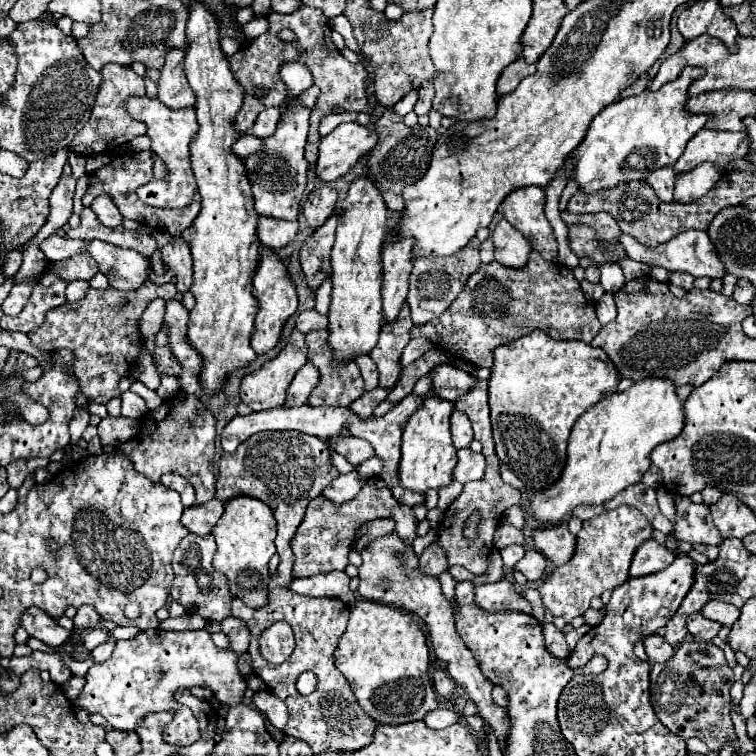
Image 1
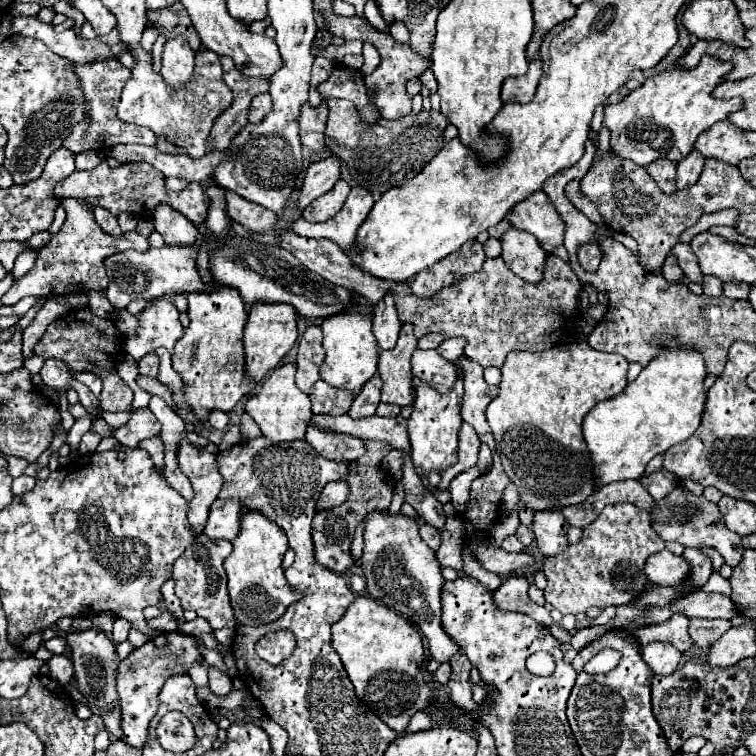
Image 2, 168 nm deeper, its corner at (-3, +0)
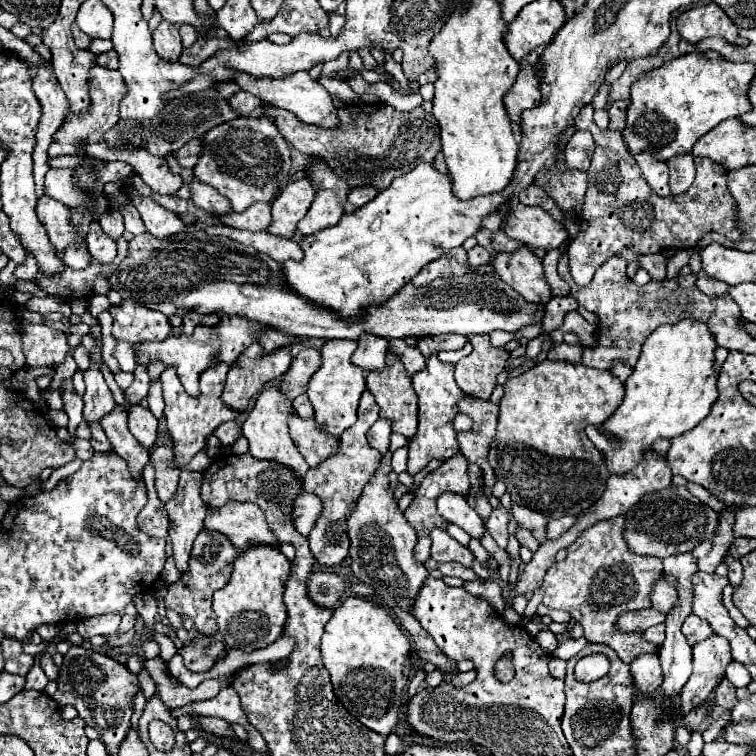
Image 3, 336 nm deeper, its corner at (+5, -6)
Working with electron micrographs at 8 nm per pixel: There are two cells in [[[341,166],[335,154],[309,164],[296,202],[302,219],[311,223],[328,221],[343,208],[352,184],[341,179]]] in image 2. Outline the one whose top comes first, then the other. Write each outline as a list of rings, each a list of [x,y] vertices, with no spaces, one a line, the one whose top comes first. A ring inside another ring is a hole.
[[[335,154],[309,164],[296,202],[300,212],[303,212],[317,197],[333,189],[341,178],[341,166],[339,156]]]
[[[340,178],[331,191],[317,197],[303,210],[302,219],[311,223],[320,223],[332,219],[343,208],[350,189],[352,189],[352,184]]]

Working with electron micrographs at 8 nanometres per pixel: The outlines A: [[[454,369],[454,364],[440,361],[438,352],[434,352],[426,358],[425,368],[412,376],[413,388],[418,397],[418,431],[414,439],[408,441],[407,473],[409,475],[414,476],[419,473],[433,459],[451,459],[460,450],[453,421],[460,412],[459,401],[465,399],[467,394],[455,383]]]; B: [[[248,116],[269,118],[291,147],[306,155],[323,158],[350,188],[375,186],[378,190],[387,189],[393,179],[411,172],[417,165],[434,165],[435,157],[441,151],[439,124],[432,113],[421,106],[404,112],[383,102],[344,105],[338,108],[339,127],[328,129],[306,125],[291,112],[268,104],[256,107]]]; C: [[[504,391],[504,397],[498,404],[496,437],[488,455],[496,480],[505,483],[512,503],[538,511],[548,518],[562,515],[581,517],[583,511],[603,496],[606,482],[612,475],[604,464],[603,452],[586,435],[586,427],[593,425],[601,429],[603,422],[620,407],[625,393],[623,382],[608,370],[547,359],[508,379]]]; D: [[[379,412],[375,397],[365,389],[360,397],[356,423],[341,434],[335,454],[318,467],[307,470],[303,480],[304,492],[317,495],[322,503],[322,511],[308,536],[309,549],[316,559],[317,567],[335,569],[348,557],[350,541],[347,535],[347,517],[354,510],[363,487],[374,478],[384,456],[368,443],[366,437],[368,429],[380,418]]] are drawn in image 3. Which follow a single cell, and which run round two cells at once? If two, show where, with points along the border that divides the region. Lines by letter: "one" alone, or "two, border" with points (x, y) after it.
A: one
B: one
C: one
D: one

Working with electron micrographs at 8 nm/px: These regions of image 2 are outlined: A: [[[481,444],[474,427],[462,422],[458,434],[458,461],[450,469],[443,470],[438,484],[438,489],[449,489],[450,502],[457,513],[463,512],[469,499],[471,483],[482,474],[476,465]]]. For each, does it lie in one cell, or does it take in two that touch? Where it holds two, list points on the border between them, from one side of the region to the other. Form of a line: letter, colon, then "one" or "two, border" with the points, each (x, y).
A: two, border (475, 465), (459, 472), (450, 481), (448, 488)

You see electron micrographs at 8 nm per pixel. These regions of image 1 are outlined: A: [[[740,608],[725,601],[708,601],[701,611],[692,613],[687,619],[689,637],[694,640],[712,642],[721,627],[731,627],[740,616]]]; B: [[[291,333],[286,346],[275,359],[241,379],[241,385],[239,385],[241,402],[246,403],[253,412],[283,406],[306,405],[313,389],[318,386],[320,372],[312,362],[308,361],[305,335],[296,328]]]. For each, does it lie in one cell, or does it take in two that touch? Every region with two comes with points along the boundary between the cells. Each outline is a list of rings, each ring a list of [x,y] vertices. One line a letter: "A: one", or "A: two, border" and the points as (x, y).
A: two, border (699, 613), (711, 619), (722, 625)
B: two, border (307, 360), (296, 371), (288, 385), (285, 405)

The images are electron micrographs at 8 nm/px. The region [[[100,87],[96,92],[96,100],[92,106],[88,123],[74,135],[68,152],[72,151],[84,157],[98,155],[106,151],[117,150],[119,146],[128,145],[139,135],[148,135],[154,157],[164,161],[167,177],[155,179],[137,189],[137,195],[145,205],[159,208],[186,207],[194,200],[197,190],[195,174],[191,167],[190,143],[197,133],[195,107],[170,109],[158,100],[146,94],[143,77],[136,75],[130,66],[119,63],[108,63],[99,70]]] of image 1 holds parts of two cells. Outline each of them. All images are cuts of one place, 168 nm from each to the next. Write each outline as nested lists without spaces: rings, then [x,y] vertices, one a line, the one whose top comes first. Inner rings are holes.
[[[108,63],[99,70],[101,75],[100,87],[96,92],[96,100],[92,106],[88,123],[80,132],[74,135],[68,152],[72,151],[84,157],[98,155],[106,151],[117,150],[119,146],[128,145],[132,139],[146,133],[145,125],[141,121],[132,120],[125,109],[125,102],[131,96],[144,96],[146,94],[143,77],[136,75],[130,66],[119,63]]]
[[[148,95],[131,96],[126,99],[125,109],[132,120],[141,121],[145,125],[146,135],[150,138],[151,150],[154,157],[164,161],[167,177],[163,180],[155,179],[147,185],[137,189],[137,195],[145,205],[159,208],[186,207],[194,200],[197,190],[195,174],[191,167],[190,143],[197,133],[195,107],[170,109],[158,100]]]

